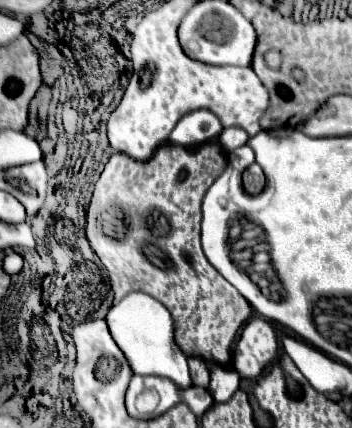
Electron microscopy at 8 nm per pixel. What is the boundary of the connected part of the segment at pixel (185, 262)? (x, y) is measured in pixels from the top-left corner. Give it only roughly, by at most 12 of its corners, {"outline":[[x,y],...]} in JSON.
{"outline":[[219,142],[115,152],[87,238],[115,302],[175,320],[187,356],[227,366],[251,304],[199,244]]}

